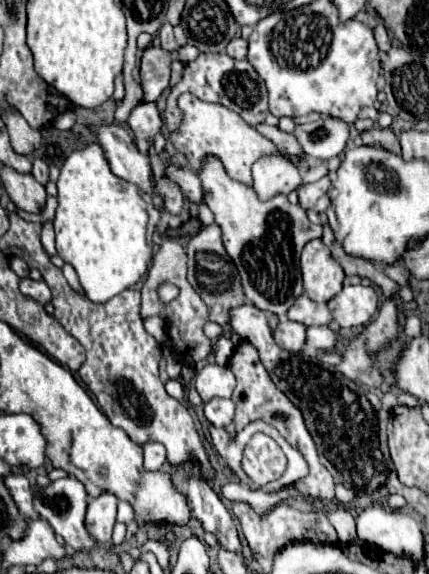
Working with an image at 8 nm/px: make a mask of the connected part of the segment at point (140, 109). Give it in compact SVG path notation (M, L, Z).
M144 101L138 103L128 117L128 125L134 131L134 139L136 139L140 153L148 153L148 149L154 141L154 135L162 127L156 103L144 103Z

